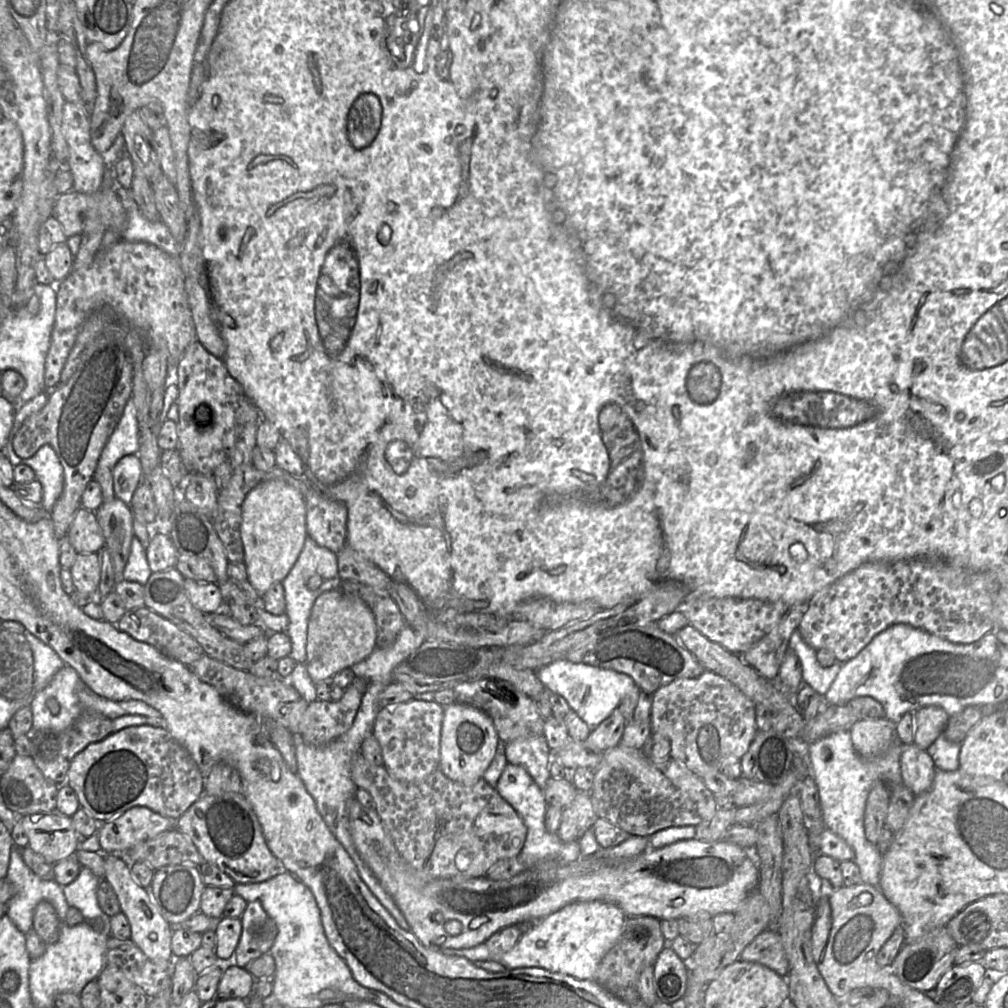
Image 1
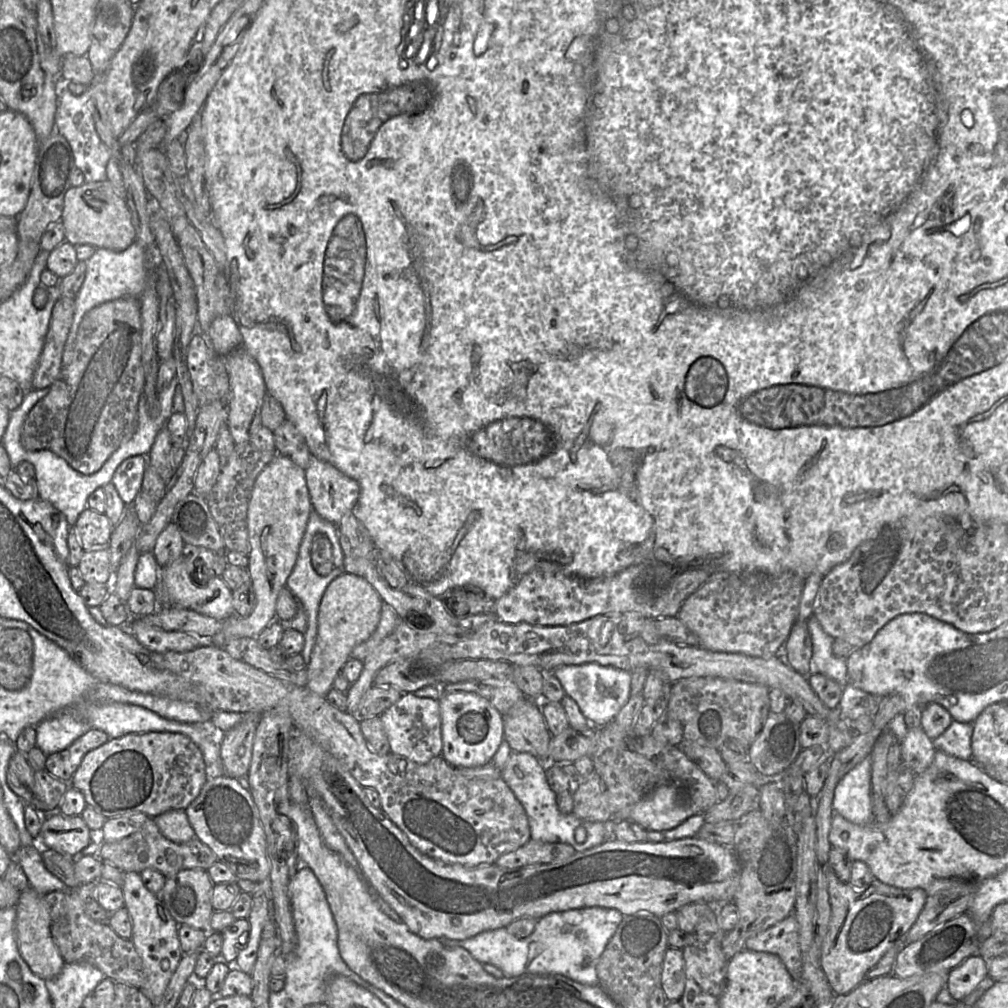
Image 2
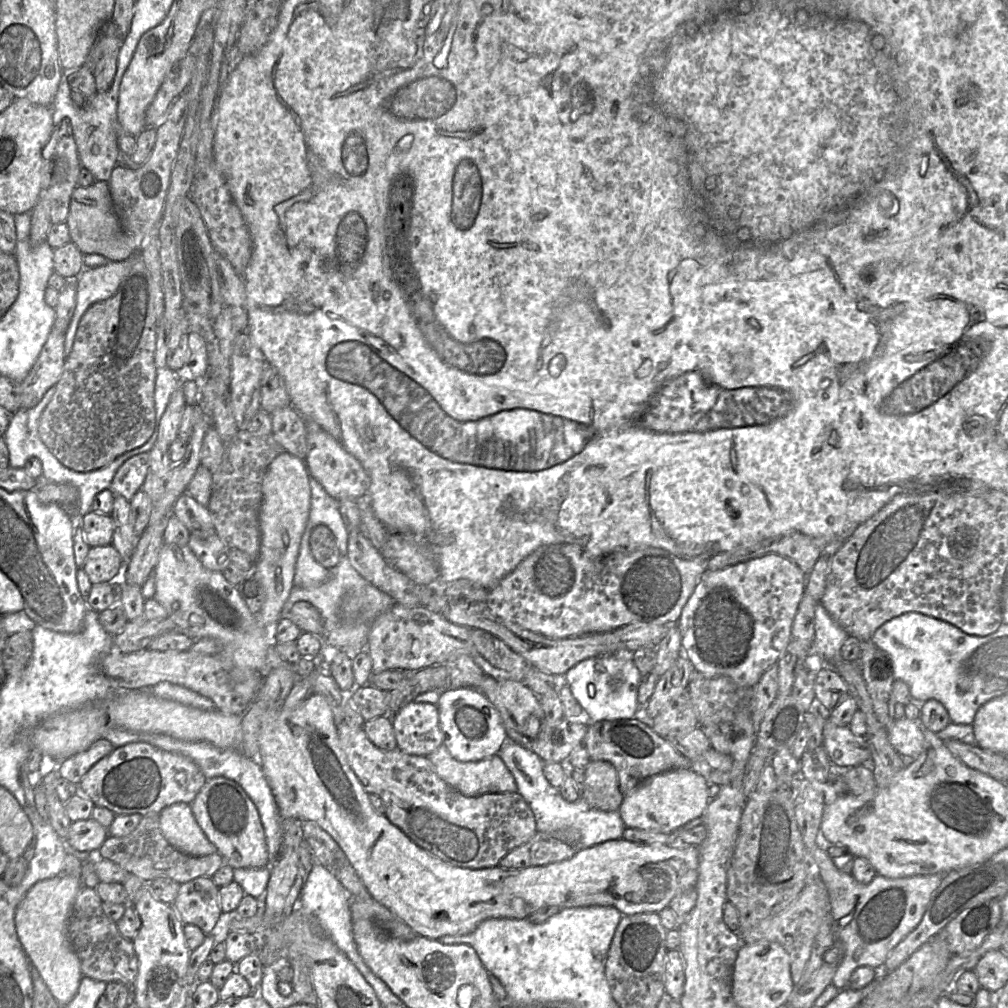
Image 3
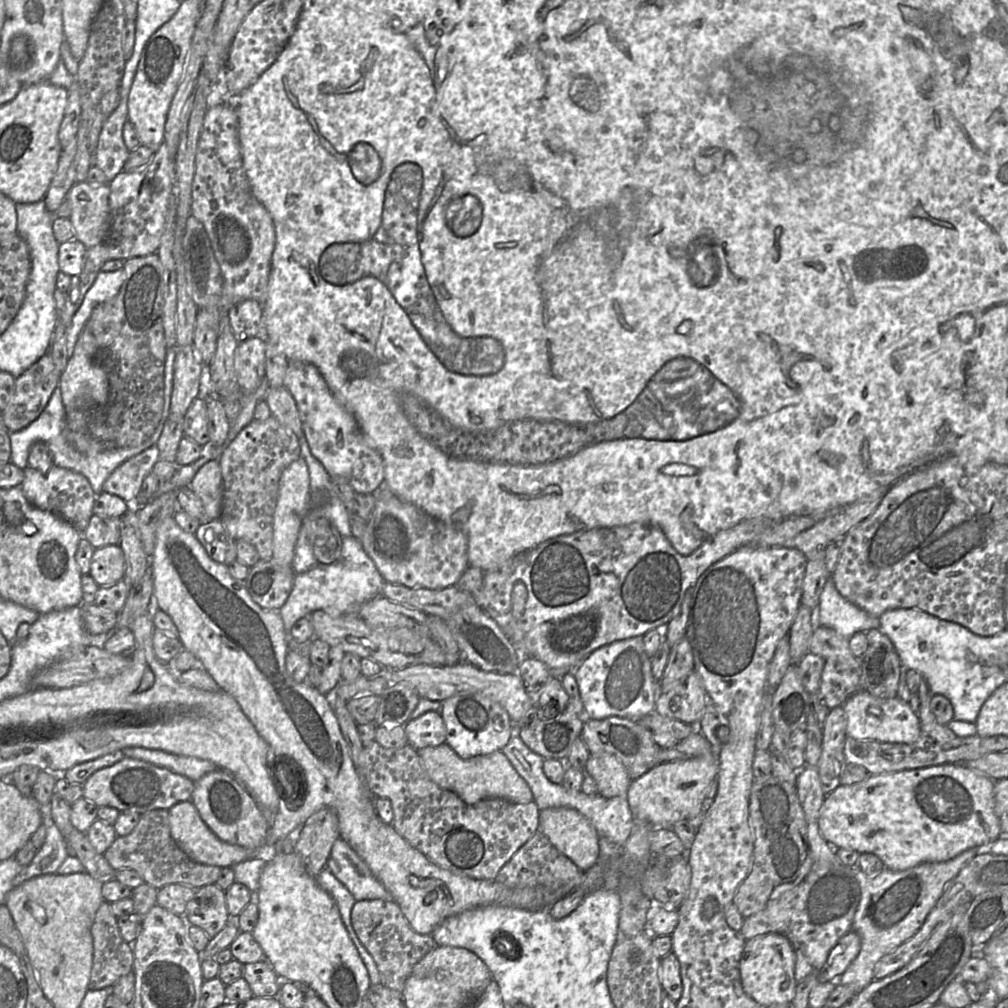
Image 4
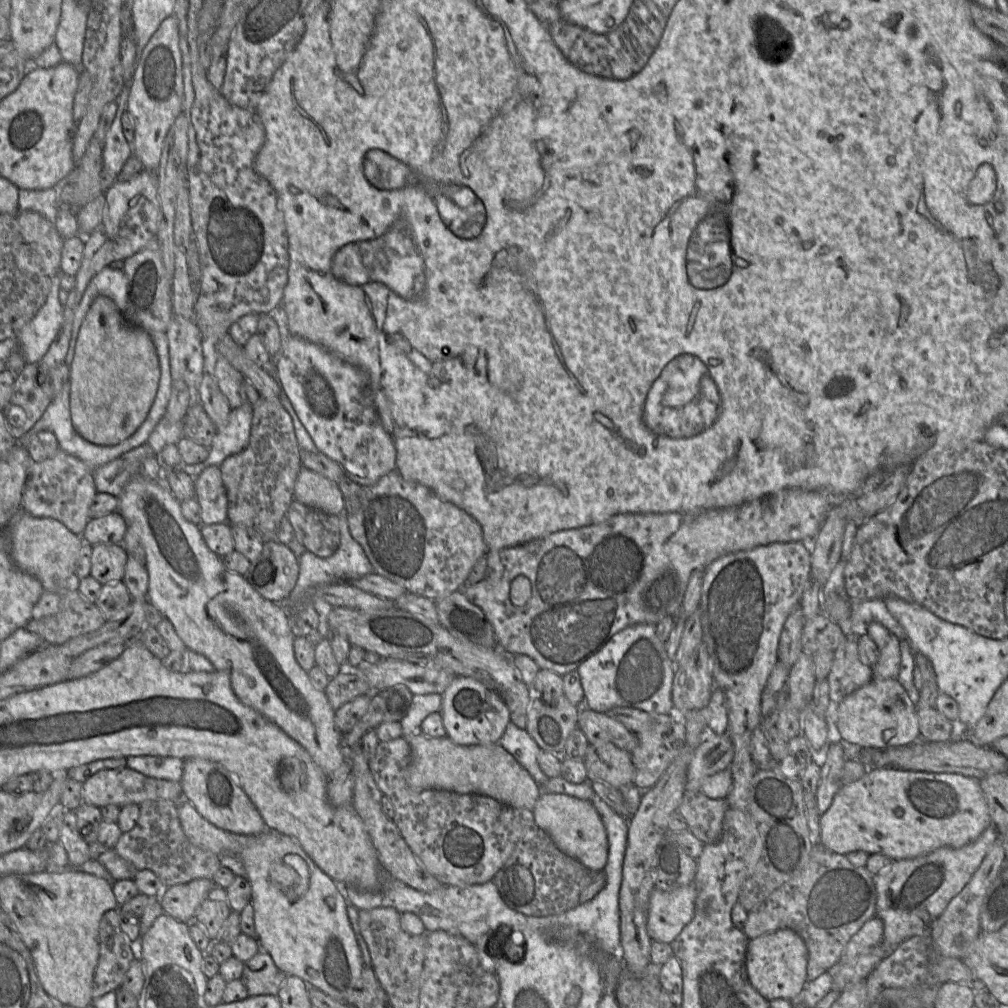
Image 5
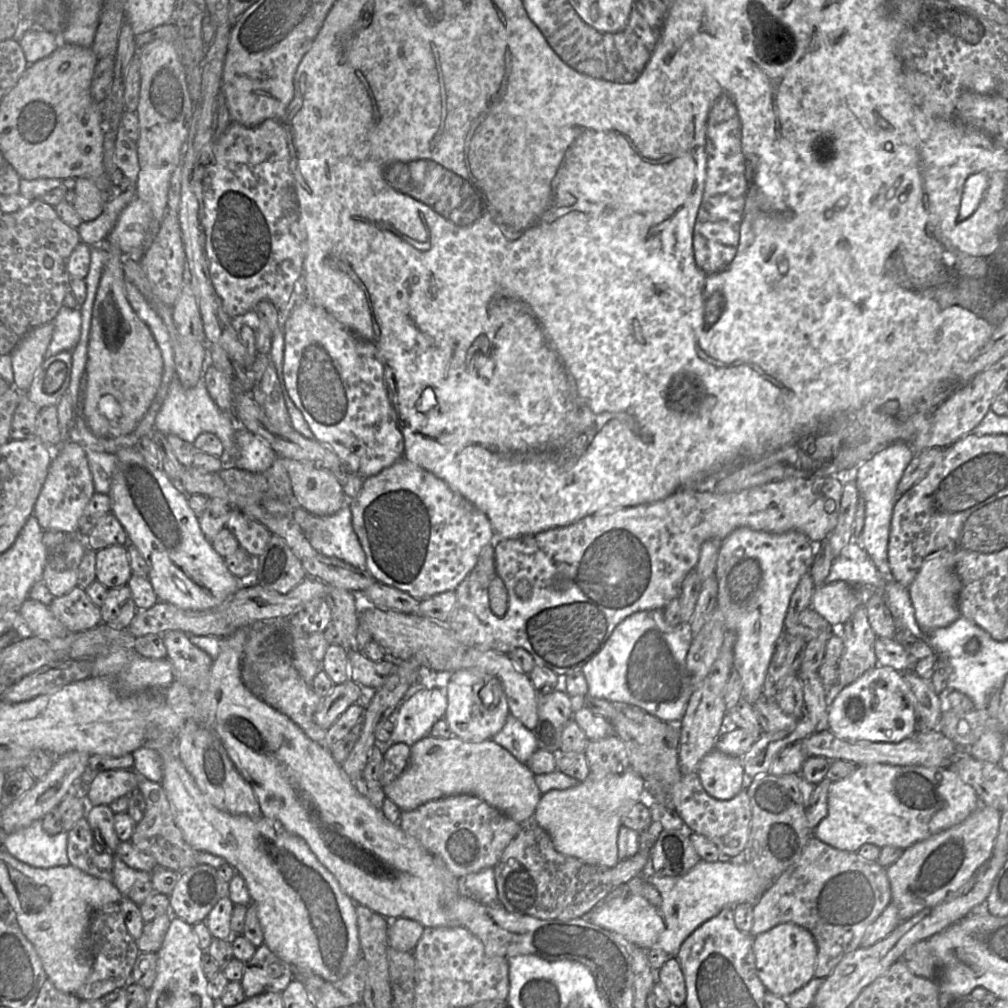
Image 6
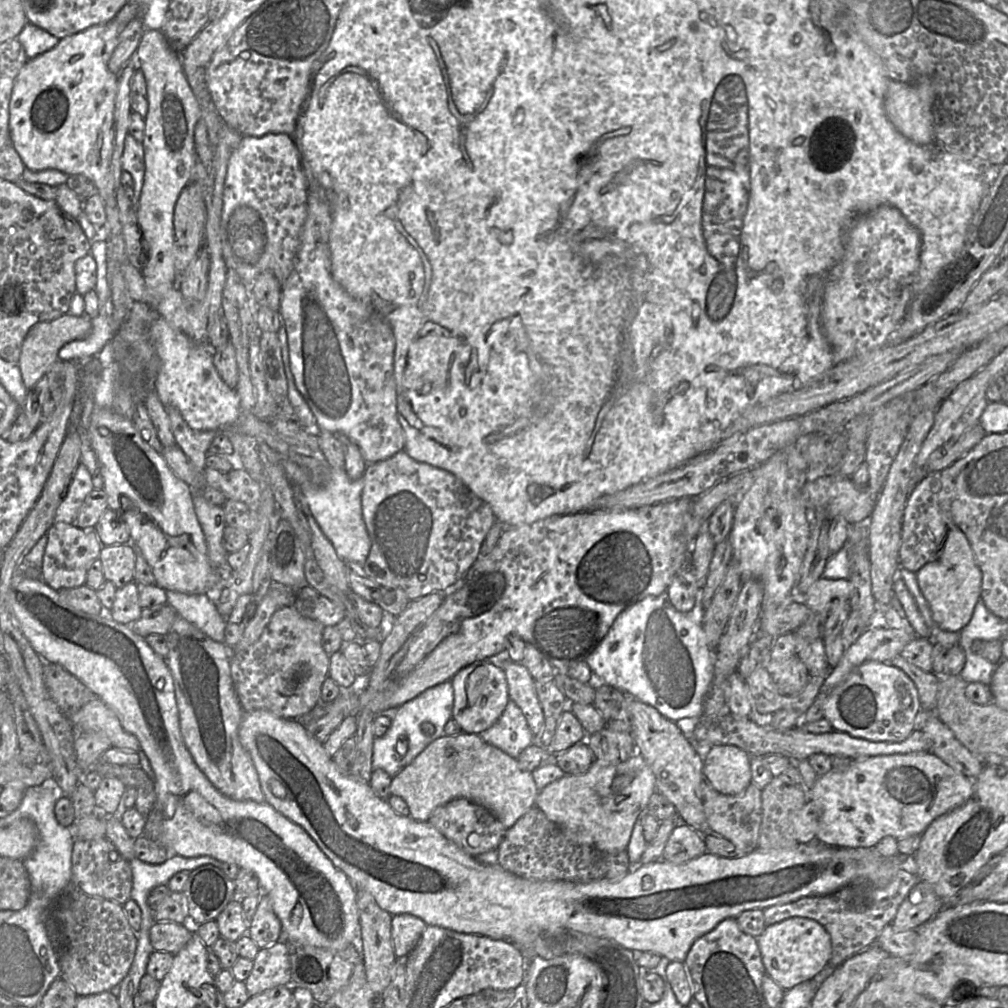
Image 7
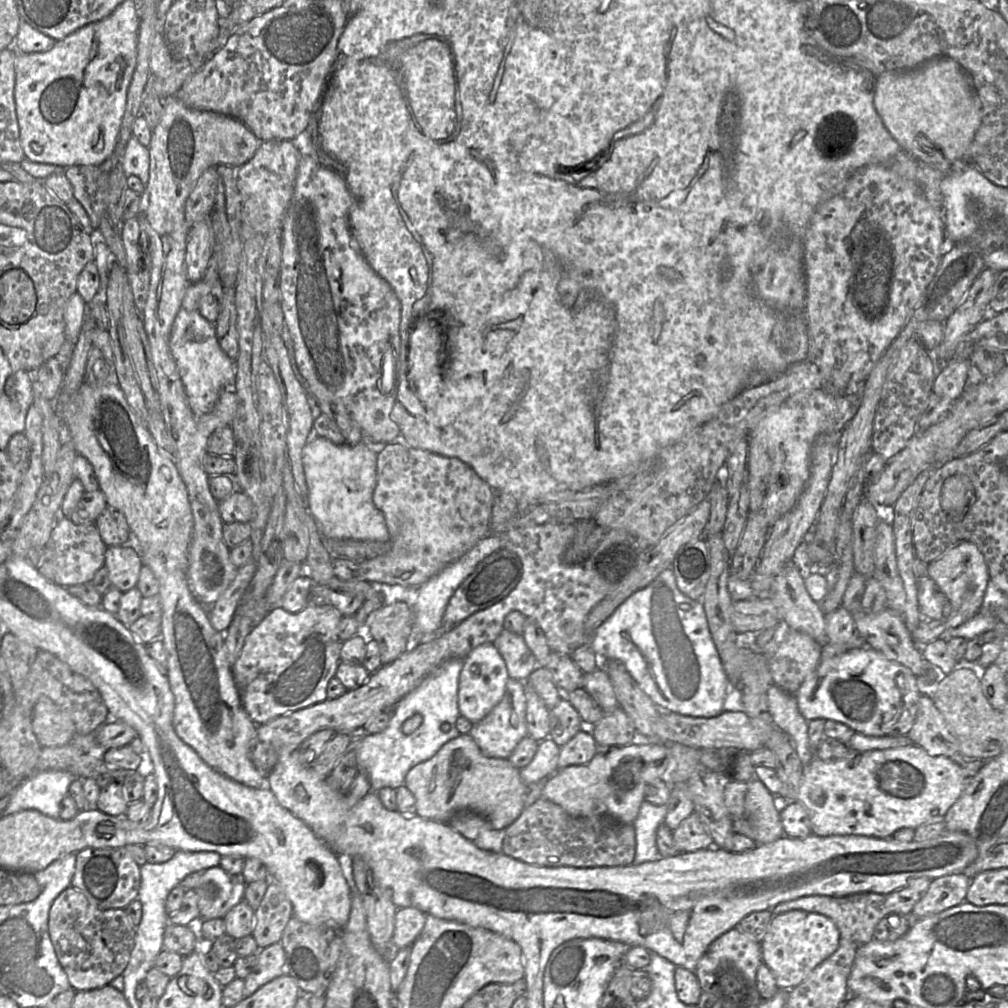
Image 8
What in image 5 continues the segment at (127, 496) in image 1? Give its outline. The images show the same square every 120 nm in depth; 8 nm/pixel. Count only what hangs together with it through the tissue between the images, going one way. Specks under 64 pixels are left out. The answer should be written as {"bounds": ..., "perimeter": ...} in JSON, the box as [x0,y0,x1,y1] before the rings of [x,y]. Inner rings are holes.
{"bounds":[92,443,157,497],"perimeter":[[[145,443],[97,467],[92,471],[97,492],[119,497],[131,479],[140,474],[142,462],[157,454],[148,443]]]}

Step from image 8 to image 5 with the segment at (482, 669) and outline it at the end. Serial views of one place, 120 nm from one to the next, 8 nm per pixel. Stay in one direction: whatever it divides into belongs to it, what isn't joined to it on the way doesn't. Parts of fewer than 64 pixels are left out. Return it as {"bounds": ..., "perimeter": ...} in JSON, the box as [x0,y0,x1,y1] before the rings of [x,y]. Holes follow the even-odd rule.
{"bounds":[440,676,510,746],"perimeter":[[[456,676],[442,694],[440,710],[448,738],[463,746],[497,744],[508,723],[510,712],[500,695],[472,677]]]}

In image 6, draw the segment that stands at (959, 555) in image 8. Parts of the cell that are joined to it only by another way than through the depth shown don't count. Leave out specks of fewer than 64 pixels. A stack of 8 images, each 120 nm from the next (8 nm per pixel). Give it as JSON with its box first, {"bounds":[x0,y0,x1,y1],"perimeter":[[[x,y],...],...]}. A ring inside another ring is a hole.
{"bounds":[908,553,961,631],"perimeter":[[[935,553],[929,556],[908,589],[916,620],[922,629],[933,631],[944,628],[961,617],[957,603],[960,588],[961,581],[951,554]]]}

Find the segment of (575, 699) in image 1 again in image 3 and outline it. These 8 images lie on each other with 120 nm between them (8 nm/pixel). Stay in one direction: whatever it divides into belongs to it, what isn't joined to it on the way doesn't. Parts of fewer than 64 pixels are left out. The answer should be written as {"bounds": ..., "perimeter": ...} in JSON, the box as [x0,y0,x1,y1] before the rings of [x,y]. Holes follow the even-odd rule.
{"bounds":[561,650,643,722],"perimeter":[[[619,650],[613,654],[590,657],[577,663],[561,677],[588,715],[589,722],[643,715],[640,712],[643,706],[640,706],[637,700],[642,675],[633,661],[633,655],[634,652],[630,650]],[[589,683],[595,685],[593,696],[590,696],[587,690]]]}

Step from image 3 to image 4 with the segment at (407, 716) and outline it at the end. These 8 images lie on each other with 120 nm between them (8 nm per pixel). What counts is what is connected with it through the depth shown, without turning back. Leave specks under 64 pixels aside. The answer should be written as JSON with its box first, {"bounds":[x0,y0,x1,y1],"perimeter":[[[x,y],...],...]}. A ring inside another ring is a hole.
{"bounds":[404,711,446,750],"perimeter":[[[428,711],[404,725],[408,745],[415,750],[439,746],[446,742],[446,730],[438,711]]]}

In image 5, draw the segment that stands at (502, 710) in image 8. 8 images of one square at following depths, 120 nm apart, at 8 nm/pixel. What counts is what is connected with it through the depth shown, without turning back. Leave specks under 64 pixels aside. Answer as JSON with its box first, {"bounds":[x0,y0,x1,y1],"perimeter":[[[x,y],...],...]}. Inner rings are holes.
{"bounds":[498,721,549,788],"perimeter":[[[511,721],[508,723],[498,744],[509,752],[525,768],[536,783],[543,788],[549,779],[538,763],[540,751],[543,751],[526,729],[520,729]]]}

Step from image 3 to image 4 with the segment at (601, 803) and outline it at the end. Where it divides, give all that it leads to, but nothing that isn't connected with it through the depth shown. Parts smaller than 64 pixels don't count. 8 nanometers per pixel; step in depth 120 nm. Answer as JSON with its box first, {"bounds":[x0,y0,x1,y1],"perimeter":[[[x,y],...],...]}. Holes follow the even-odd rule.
{"bounds":[584,753,632,798],"perimeter":[[[590,753],[584,771],[594,779],[597,793],[605,798],[626,795],[632,781],[621,761],[611,753]]]}

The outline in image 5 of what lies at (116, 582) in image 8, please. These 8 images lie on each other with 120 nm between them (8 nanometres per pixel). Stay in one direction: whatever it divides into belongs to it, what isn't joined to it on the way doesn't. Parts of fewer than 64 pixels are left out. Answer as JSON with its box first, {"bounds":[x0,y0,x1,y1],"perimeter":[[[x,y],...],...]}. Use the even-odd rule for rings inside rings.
{"bounds":[91,544,128,586],"perimeter":[[[122,544],[93,546],[91,576],[102,586],[121,581],[125,574],[128,554]]]}

